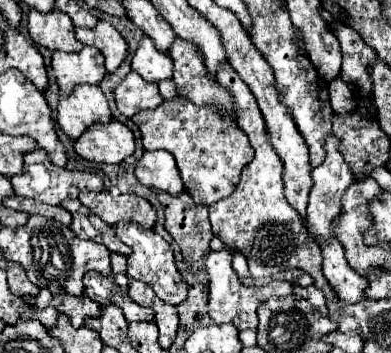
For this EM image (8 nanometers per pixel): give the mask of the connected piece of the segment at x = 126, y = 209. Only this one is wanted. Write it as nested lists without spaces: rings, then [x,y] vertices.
[[[101,191],[91,201],[89,209],[109,225],[119,221],[133,221],[151,229],[157,219],[151,203],[137,195],[111,195],[109,191]]]

